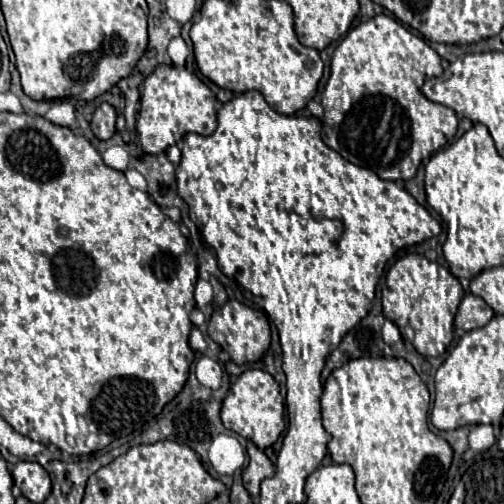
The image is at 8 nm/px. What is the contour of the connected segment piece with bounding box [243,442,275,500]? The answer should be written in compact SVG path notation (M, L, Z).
M247 442L247 454L249 454L249 464L243 470L243 486L251 494L251 498L257 500L261 480L271 478L275 474L275 468L253 442Z

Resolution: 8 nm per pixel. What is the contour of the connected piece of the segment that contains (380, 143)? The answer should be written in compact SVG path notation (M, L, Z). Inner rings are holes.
M377 14L369 22L353 28L333 52L331 76L321 96L321 104L325 108L325 144L351 164L369 168L383 180L411 180L422 161L428 159L434 151L447 146L457 134L455 112L447 106L427 100L421 94L423 78L443 73L441 62L439 54L425 40L411 34L405 26L385 14Z

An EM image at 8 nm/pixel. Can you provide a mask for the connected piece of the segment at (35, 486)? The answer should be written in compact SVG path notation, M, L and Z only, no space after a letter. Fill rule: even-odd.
M21 460L13 468L13 482L25 498L31 502L43 502L51 492L51 478L47 470L37 462Z

